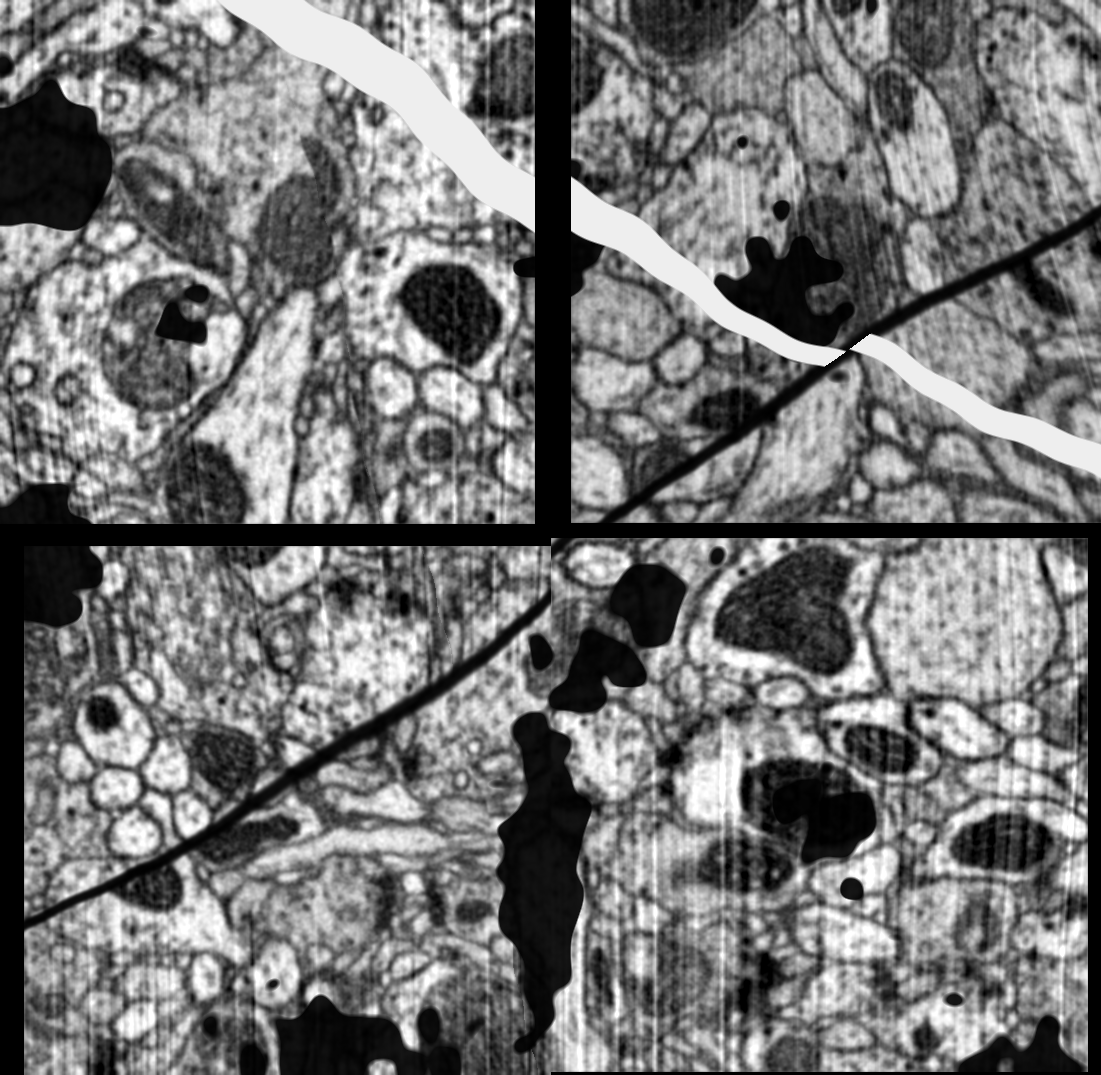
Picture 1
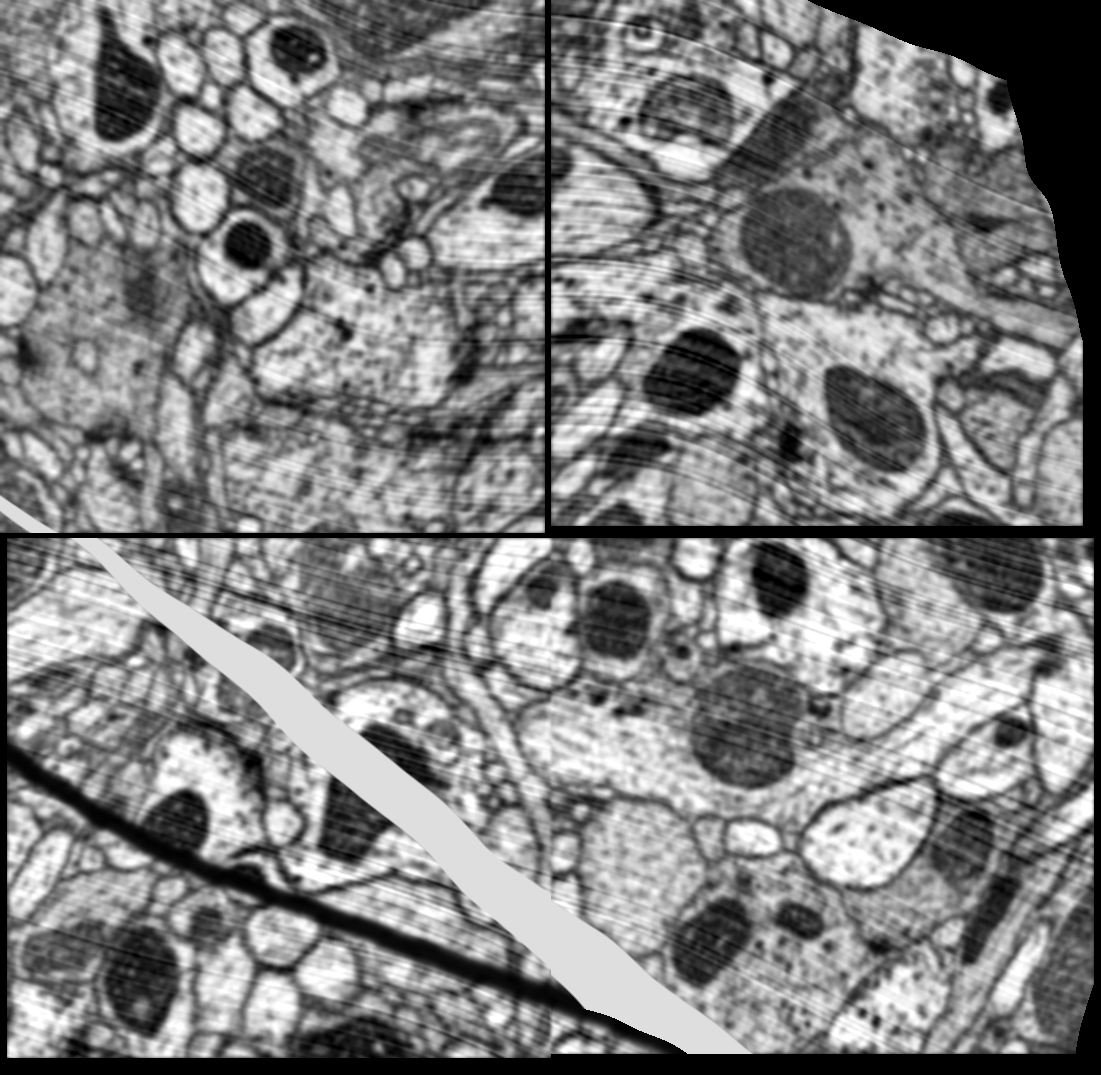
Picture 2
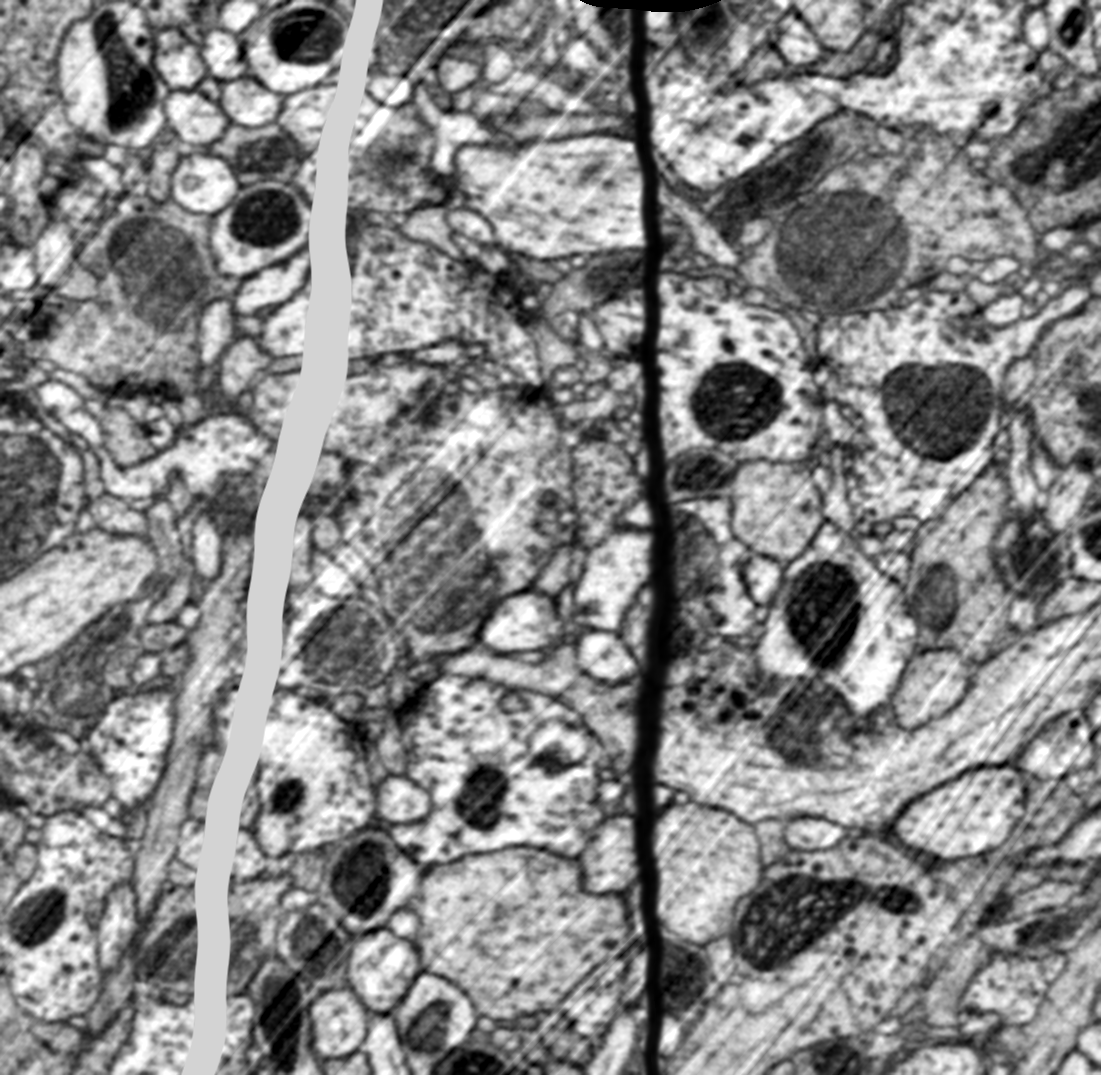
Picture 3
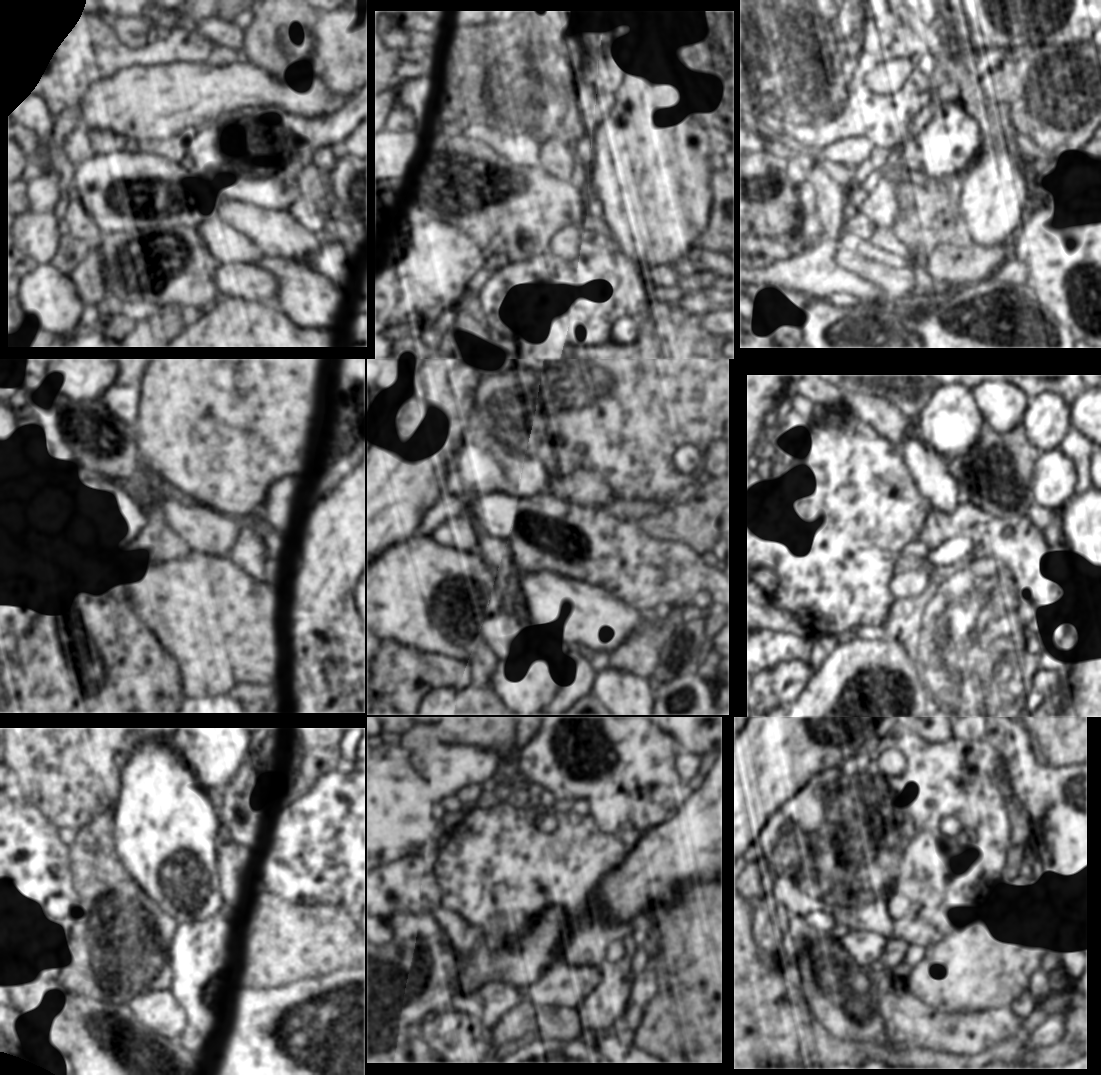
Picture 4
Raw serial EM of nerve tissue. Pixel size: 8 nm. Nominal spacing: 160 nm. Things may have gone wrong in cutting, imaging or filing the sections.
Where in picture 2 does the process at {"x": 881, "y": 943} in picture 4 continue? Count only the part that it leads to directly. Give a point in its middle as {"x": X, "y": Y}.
{"x": 775, "y": 50}

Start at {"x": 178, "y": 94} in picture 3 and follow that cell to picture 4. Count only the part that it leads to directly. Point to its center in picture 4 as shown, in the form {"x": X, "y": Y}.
{"x": 1046, "y": 418}

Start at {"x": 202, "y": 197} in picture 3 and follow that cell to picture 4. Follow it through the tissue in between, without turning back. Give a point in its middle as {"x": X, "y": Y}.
{"x": 1002, "y": 406}

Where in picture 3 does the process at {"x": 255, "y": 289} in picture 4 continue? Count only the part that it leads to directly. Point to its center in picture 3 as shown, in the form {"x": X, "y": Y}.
{"x": 437, "y": 1021}

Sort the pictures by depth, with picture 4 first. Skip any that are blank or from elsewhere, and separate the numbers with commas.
4, 1, 2, 3

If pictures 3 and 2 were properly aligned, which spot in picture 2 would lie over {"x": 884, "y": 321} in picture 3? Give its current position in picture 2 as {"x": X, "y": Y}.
{"x": 828, "y": 316}

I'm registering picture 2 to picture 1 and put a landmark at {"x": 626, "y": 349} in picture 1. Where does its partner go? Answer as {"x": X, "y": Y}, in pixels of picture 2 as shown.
{"x": 673, "y": 509}

